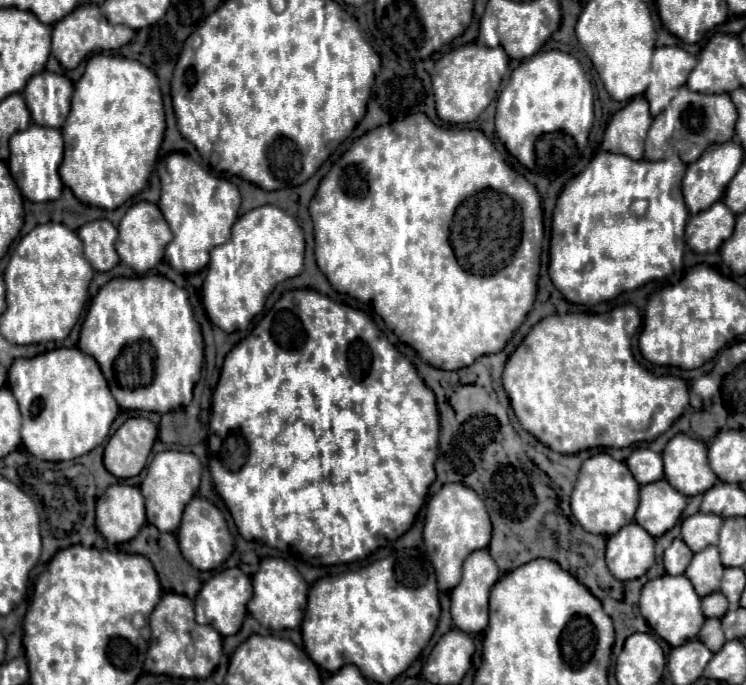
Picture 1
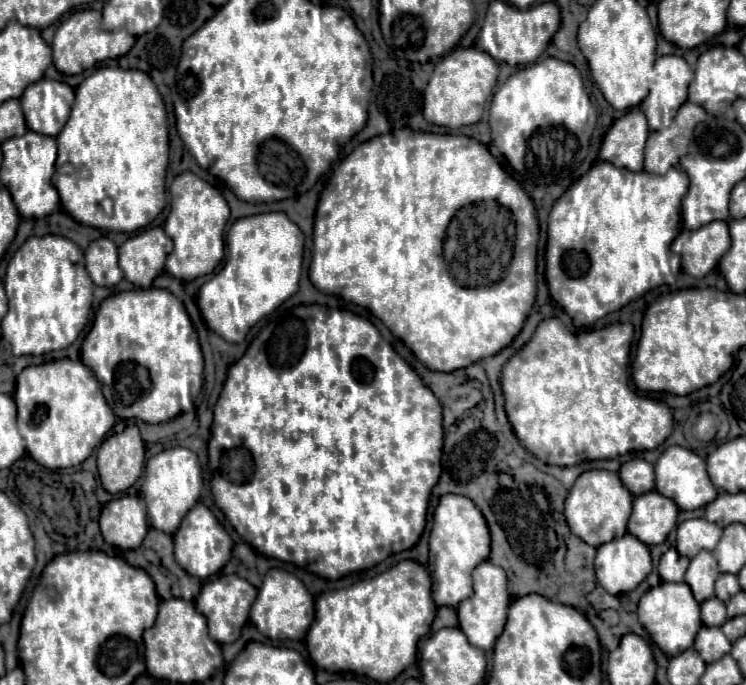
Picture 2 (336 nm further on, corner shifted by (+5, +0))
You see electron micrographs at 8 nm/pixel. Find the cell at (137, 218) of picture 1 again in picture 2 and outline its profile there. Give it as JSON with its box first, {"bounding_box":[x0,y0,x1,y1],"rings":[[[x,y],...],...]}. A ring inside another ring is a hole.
{"bounding_box":[119,226,173,288],"rings":[[[161,226],[147,228],[119,246],[119,268],[125,278],[135,286],[149,288],[153,278],[163,272],[165,258],[173,248],[171,238],[167,238]]]}

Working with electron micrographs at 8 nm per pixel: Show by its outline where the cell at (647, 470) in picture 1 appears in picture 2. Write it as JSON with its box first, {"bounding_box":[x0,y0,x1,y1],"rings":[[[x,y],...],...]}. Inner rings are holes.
{"bounding_box":[619,458,655,496],"rings":[[[633,458],[625,462],[619,470],[619,476],[633,496],[651,492],[655,488],[655,468],[643,458]]]}

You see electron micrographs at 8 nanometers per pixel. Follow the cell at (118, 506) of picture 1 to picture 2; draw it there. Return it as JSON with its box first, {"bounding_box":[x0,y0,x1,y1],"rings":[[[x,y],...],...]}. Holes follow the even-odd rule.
{"bounding_box":[99,496,147,550],"rings":[[[121,496],[107,502],[99,518],[107,544],[121,550],[139,548],[147,534],[147,510],[141,496]]]}

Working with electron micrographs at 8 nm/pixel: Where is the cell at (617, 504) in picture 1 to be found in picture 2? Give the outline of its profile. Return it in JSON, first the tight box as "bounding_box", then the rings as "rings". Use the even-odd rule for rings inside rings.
{"bounding_box":[565,470,633,548],"rings":[[[587,470],[575,480],[573,488],[569,490],[569,496],[565,500],[565,518],[575,536],[597,548],[599,544],[611,542],[613,538],[619,538],[627,532],[631,500],[633,496],[623,486],[617,472]]]}

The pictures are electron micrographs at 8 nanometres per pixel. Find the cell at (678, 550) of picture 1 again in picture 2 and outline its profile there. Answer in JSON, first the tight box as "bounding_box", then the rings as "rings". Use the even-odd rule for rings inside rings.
{"bounding_box":[659,548,689,582],"rings":[[[669,548],[669,550],[661,556],[659,576],[661,576],[665,582],[683,582],[687,564],[689,564],[689,558],[687,558],[687,556],[681,556],[681,554],[677,552],[677,548]]]}

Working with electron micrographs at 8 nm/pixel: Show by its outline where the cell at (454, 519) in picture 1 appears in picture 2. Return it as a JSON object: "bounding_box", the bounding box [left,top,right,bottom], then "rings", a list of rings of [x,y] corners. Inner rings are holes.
{"bounding_box":[429,494,489,606],"rings":[[[445,494],[439,498],[433,514],[429,550],[433,562],[433,600],[437,606],[457,606],[459,600],[471,596],[473,568],[489,558],[489,528],[473,500],[459,494]]]}

